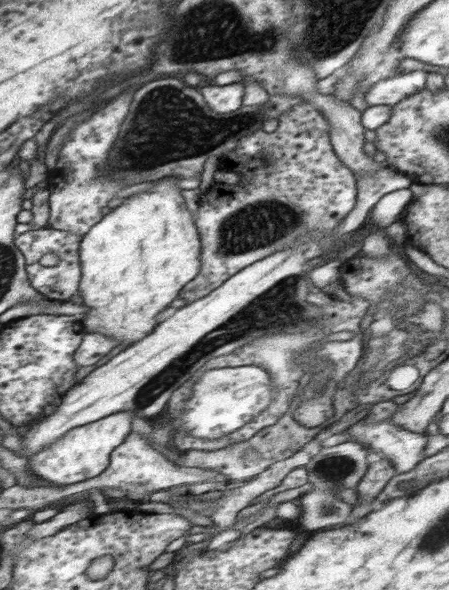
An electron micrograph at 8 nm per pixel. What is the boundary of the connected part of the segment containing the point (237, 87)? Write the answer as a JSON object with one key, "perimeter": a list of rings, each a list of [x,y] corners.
{"perimeter":[[[240,82],[224,86],[207,85],[199,88],[206,106],[218,114],[232,112],[240,107],[244,86]]]}

